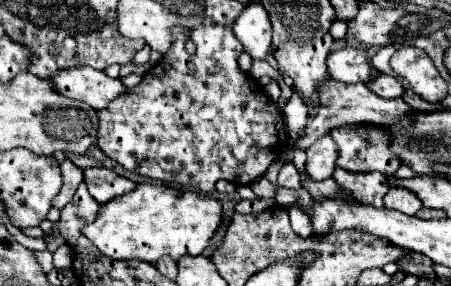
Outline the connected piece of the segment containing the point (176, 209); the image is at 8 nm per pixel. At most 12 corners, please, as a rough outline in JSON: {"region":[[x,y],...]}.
{"region":[[139,184],[85,236],[109,258],[199,256],[219,200]]}

